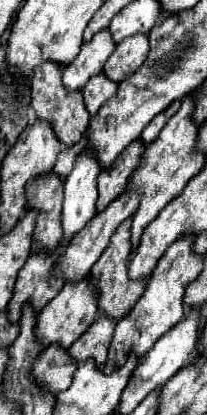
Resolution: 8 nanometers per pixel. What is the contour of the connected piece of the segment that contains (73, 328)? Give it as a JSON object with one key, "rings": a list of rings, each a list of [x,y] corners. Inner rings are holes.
{"rings":[[[88,278],[76,282],[76,284],[66,284],[60,294],[48,302],[48,306],[40,312],[40,320],[36,324],[36,332],[40,332],[40,340],[44,340],[44,348],[52,344],[60,344],[60,348],[68,350],[74,340],[78,340],[88,326],[94,322],[98,314],[98,304],[96,304],[96,292],[94,286],[90,284]]]}

